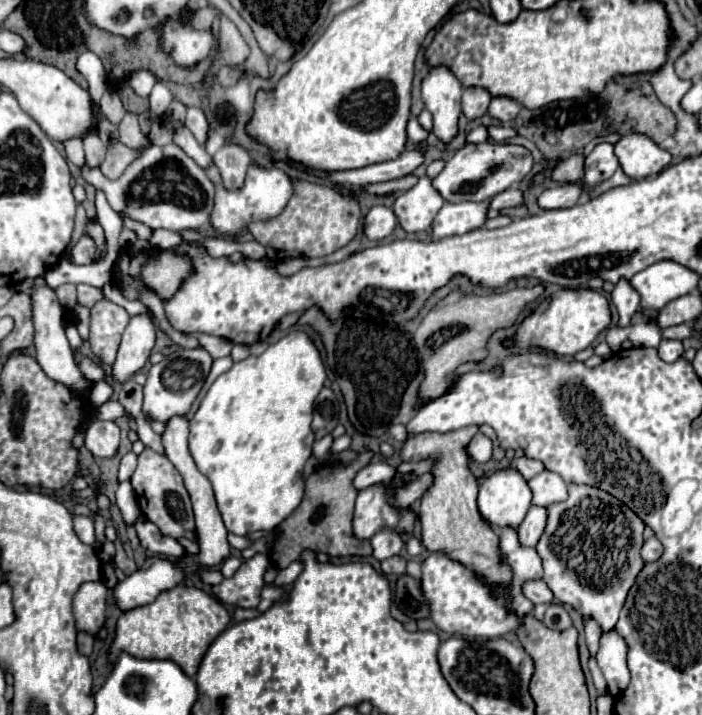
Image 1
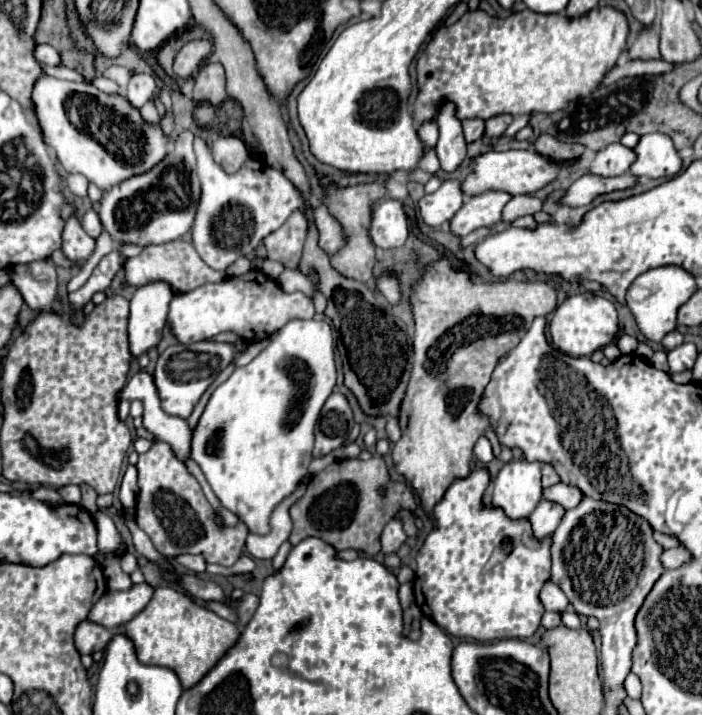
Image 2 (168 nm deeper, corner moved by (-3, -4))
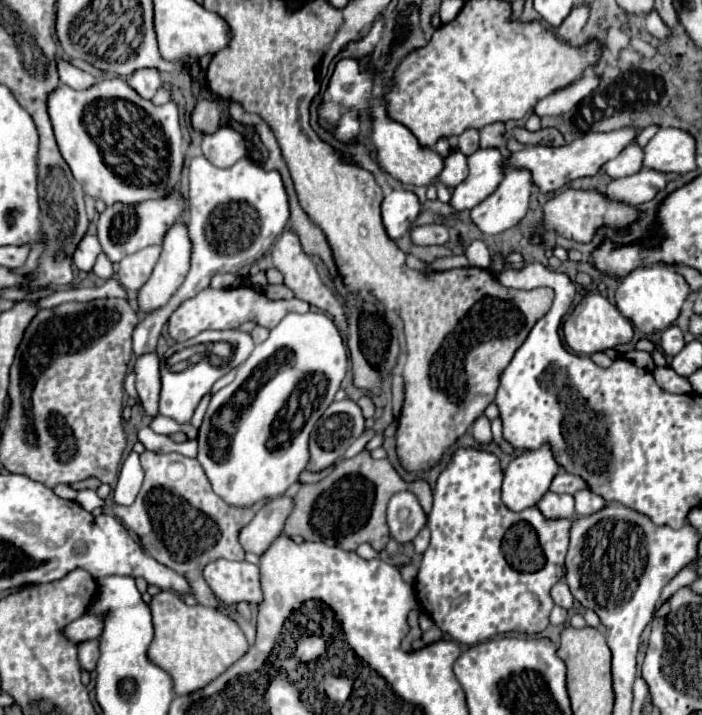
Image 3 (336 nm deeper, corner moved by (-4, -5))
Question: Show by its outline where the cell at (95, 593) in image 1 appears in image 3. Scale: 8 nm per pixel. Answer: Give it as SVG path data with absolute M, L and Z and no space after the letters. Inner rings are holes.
M91 639L91 641L83 641L79 643L79 663L83 669L93 671L99 659L99 641Z

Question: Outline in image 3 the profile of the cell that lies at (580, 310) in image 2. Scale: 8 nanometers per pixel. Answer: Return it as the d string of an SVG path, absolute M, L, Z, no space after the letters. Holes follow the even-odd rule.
M591 293L581 299L581 303L575 307L575 311L569 313L569 317L563 323L563 337L565 343L577 353L577 355L593 355L599 351L613 349L615 345L629 343L633 337L631 323L619 313L615 305L611 305L603 295Z

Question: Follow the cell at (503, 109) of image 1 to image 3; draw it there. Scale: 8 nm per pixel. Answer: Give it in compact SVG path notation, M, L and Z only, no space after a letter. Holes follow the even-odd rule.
M491 123L481 129L481 147L501 147L505 143L505 123Z

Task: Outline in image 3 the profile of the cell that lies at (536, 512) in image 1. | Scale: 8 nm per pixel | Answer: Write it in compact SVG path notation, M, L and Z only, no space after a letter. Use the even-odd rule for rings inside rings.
M545 493L543 499L537 503L539 511L543 511L545 519L575 519L577 513L573 509L575 501L571 495L557 495L557 493Z

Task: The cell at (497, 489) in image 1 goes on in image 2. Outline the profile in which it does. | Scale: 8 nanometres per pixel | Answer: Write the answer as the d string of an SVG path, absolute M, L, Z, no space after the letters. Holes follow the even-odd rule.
M516 460L504 464L494 478L492 506L500 506L508 518L528 518L542 498L542 462Z

